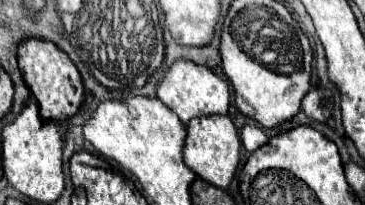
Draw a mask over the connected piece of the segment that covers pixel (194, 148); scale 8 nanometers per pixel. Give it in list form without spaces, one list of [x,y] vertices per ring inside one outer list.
[[[202,115],[188,123],[184,141],[184,163],[204,181],[226,189],[240,161],[240,137],[228,115]]]

